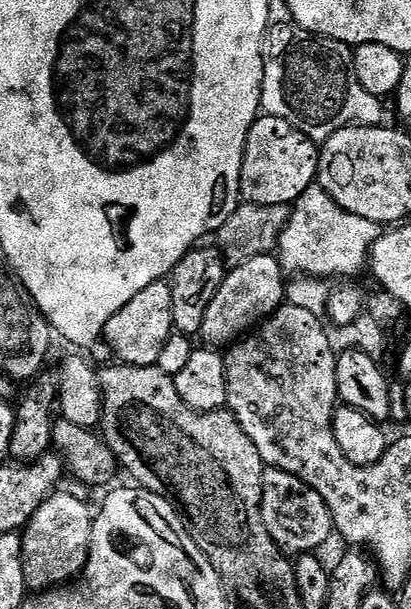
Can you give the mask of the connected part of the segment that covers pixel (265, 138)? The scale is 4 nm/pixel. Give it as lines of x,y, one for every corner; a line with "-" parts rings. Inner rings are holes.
260,115
247,133
241,159
239,195
249,205
290,206
301,194
316,184
319,149
285,119

